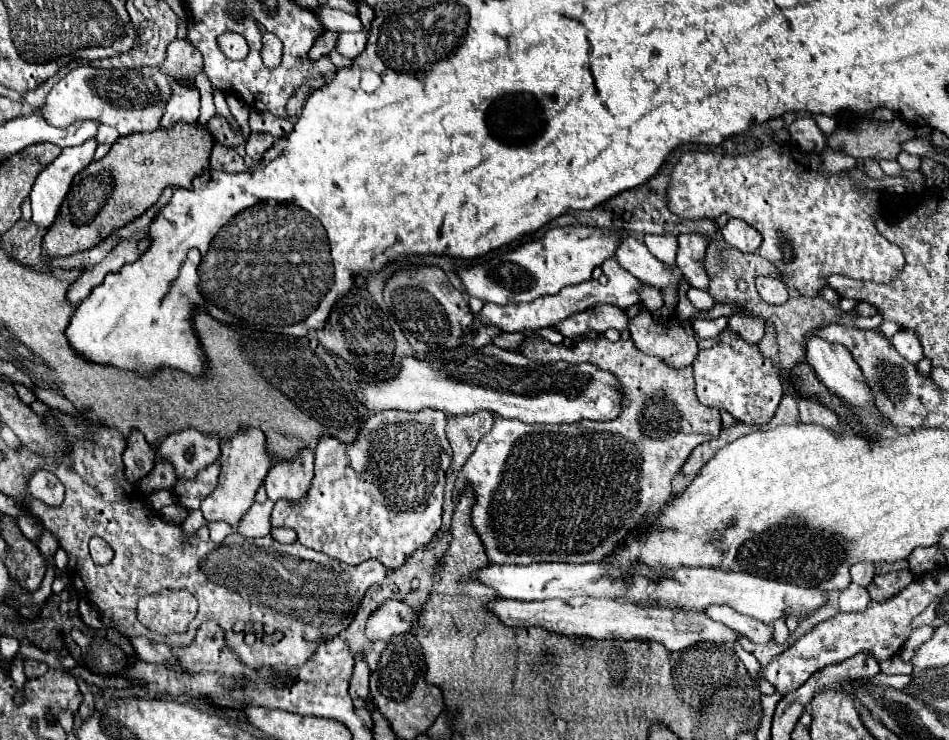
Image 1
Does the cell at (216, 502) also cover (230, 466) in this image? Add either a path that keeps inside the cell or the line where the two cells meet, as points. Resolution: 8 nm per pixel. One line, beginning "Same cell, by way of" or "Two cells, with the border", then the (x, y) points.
Same cell, by way of (230, 487)

